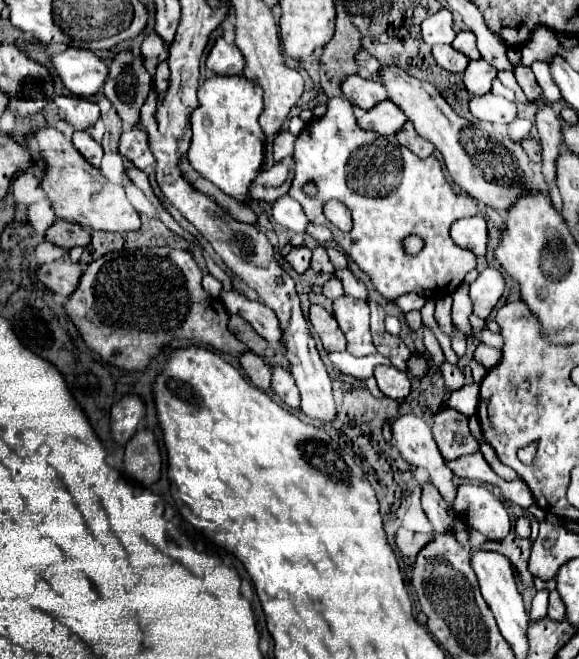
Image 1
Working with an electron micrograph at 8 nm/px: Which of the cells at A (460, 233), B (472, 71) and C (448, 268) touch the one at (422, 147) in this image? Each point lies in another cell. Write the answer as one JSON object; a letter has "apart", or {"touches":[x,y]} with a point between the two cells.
{"A":"apart","B":"apart","C":{"touches":[410,149]}}

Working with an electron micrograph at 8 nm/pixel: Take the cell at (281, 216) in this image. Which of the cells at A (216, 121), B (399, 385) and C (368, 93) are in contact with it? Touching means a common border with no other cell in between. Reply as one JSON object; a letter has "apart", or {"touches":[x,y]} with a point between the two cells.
{"A":"apart","B":"apart","C":"apart"}

